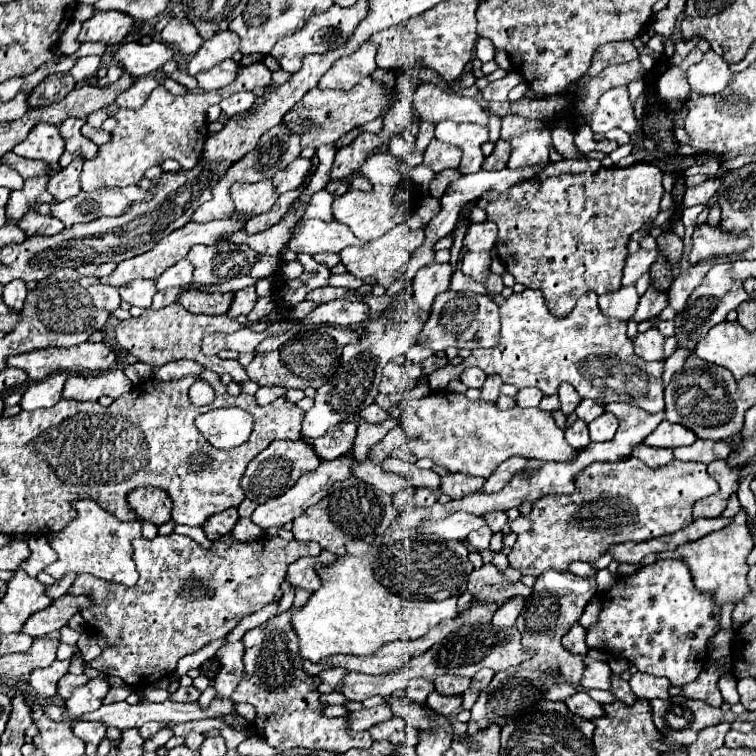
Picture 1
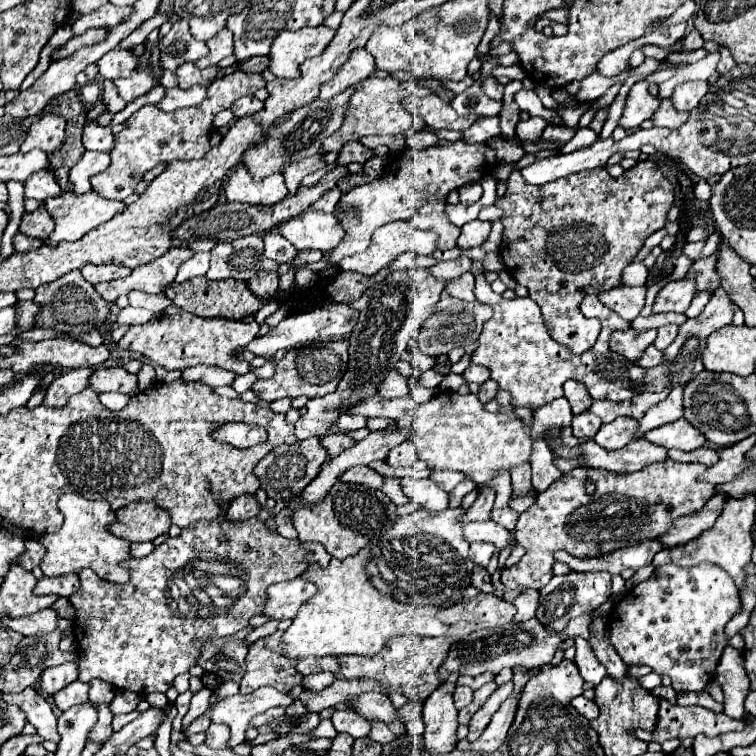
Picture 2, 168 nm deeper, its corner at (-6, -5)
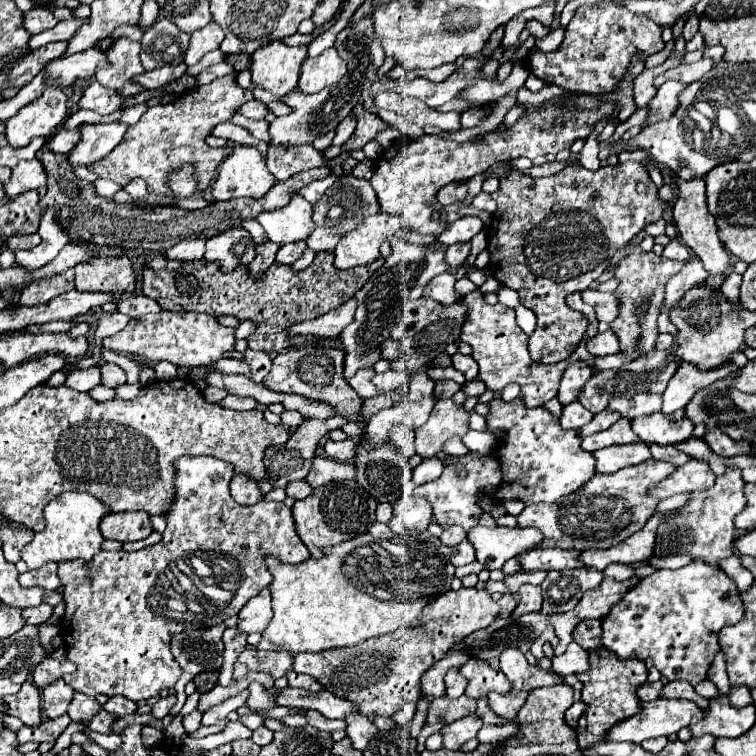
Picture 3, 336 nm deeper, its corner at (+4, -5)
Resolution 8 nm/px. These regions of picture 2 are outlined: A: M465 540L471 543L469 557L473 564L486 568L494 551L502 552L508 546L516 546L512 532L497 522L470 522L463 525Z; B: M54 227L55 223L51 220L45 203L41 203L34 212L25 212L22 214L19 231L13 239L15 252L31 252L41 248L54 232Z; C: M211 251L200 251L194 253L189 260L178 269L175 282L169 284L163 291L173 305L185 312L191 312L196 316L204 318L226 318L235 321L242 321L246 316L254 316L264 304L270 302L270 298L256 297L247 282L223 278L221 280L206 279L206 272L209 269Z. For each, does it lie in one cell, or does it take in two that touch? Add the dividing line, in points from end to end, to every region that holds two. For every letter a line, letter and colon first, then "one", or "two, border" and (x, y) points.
A: two, border (471, 543), (477, 540), (487, 541), (497, 548)
B: two, border (18, 231), (32, 237), (38, 237), (44, 241)
C: two, border (205, 275), (195, 276), (185, 282), (175, 282)

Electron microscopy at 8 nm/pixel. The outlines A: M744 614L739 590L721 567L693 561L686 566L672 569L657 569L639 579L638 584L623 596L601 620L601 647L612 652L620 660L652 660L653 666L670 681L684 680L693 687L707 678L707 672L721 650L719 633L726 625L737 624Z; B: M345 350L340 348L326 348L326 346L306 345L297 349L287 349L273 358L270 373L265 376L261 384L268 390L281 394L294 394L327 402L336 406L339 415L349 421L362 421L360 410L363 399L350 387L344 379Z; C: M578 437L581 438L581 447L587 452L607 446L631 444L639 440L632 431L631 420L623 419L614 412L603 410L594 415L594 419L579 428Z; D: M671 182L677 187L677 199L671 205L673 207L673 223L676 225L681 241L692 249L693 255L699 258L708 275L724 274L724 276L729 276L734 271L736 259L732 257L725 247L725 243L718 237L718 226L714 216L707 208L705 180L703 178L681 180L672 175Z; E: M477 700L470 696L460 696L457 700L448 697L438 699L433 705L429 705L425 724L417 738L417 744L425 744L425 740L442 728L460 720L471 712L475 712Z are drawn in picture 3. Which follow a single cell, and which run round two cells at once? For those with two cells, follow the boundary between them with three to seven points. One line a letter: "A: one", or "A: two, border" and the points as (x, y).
A: one
B: one
C: two, border (621, 417), (606, 429), (595, 431), (581, 439)
D: one
E: one

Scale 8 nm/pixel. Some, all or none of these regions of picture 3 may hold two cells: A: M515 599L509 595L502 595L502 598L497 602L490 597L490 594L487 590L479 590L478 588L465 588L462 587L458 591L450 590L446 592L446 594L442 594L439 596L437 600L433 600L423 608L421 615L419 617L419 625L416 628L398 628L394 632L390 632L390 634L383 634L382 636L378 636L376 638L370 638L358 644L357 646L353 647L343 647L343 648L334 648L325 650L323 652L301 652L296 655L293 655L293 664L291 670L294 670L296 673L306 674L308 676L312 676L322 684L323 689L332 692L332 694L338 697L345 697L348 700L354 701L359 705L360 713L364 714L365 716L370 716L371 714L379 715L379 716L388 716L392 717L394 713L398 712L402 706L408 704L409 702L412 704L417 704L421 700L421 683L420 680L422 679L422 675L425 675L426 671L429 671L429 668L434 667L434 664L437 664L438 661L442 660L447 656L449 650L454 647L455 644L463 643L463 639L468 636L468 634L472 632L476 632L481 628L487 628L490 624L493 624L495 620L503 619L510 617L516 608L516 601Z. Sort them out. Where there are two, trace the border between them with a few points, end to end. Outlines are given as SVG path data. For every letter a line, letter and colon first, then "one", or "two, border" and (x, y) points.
A: one

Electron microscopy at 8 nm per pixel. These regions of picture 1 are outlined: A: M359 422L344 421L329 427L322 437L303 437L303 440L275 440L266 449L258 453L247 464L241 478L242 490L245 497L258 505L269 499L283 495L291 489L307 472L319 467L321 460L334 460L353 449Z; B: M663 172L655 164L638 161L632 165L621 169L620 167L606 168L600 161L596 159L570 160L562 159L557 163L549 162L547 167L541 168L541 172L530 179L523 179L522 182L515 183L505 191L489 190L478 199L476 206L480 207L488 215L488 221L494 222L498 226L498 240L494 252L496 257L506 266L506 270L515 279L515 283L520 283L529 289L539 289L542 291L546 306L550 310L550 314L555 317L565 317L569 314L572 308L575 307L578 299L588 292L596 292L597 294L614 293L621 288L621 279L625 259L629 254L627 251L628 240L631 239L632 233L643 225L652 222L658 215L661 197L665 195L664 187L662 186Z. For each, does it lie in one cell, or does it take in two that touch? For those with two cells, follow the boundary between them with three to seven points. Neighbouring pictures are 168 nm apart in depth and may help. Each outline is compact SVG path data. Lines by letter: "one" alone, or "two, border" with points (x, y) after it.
A: two, border (302, 442), (305, 442), (320, 460)
B: one

